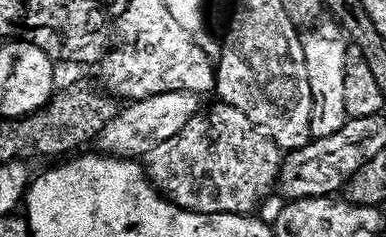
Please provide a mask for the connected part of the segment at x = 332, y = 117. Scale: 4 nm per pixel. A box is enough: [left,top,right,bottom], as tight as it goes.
[301,22,347,139]

